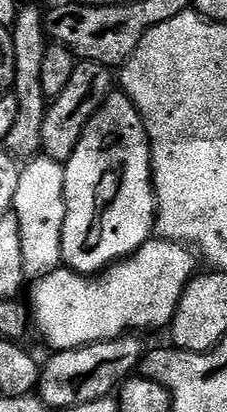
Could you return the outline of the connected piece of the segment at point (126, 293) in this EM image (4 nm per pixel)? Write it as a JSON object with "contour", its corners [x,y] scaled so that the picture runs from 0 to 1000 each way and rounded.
{"contour":[[[670,575],[555,629],[493,638],[471,655],[414,672],[357,667],[291,643],[264,643],[132,689],[132,782],[150,801],[154,794],[172,801],[176,818],[225,840],[229,854],[339,847],[467,823],[529,823],[537,813],[683,803],[696,794],[749,796],[753,774],[797,731],[797,711],[824,699],[824,684],[868,665],[859,629],[868,619],[846,602],[740,580]]]}

